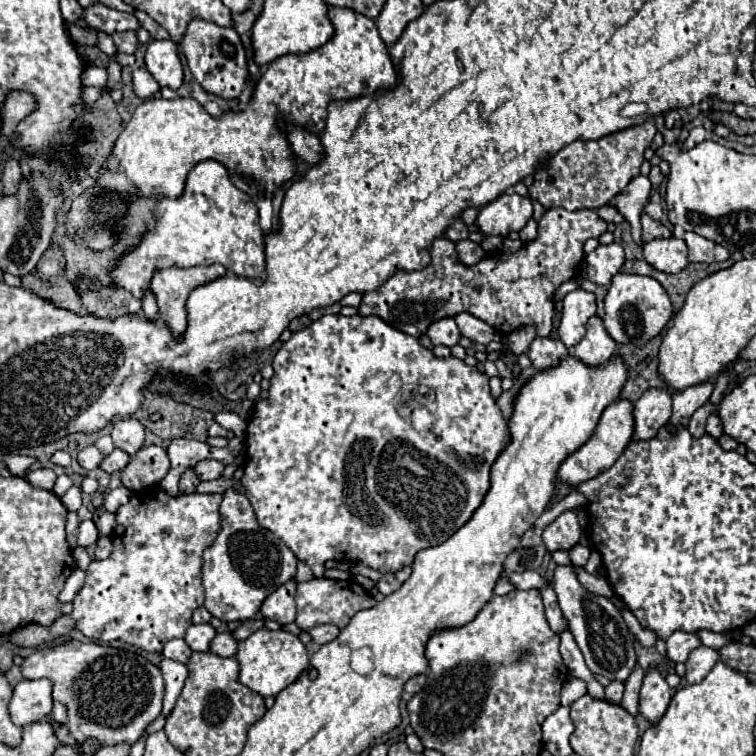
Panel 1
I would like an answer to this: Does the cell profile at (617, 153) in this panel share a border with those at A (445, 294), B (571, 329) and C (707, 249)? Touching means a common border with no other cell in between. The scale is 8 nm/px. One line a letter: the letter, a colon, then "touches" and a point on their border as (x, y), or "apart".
A: touches (571, 210)
B: apart
C: apart

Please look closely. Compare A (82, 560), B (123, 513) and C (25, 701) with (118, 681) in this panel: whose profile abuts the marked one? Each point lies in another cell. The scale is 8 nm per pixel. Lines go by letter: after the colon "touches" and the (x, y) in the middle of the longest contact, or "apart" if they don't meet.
A: apart
B: touches (100, 641)
C: touches (46, 678)

